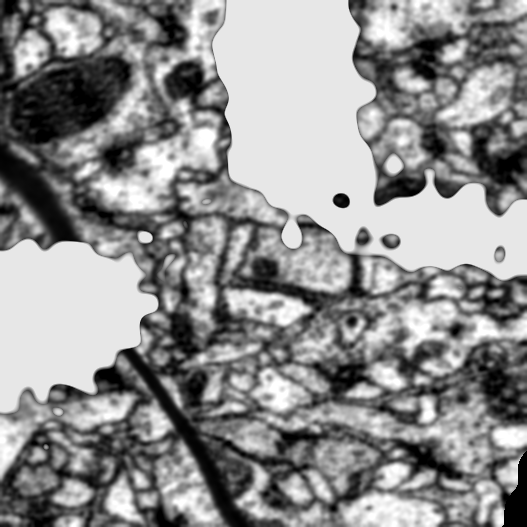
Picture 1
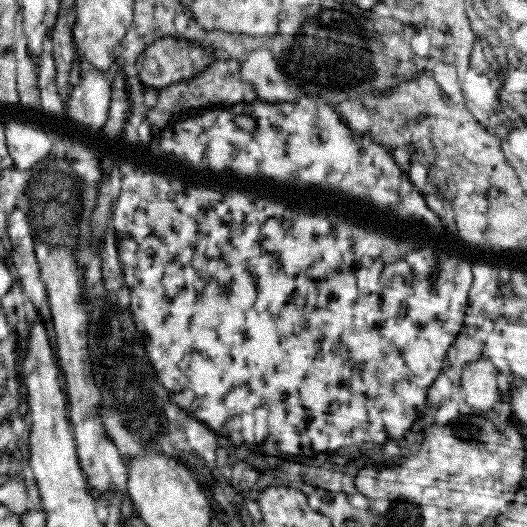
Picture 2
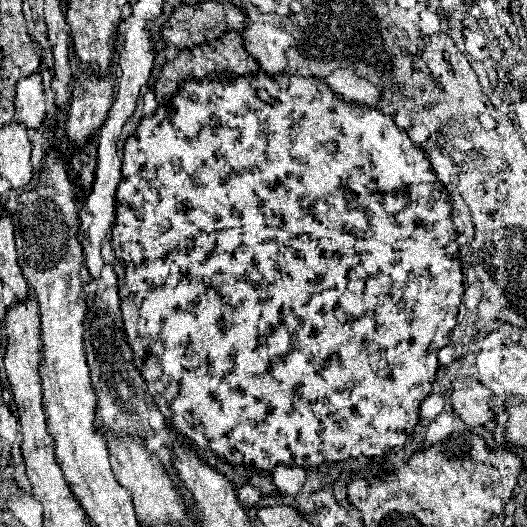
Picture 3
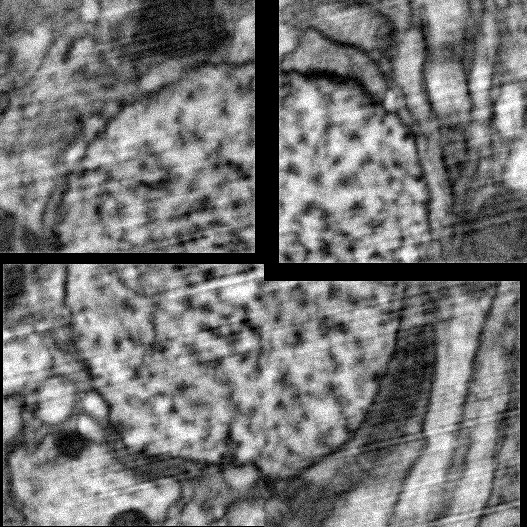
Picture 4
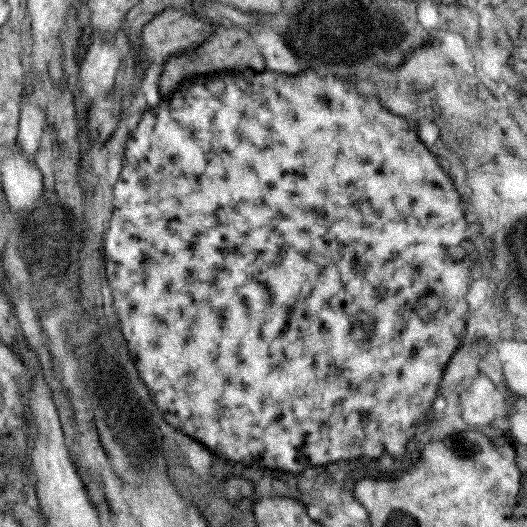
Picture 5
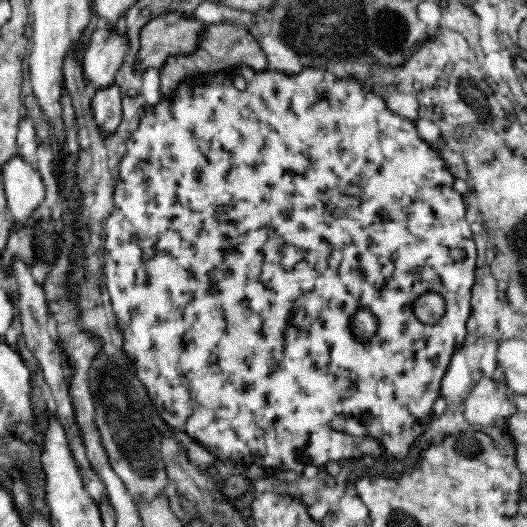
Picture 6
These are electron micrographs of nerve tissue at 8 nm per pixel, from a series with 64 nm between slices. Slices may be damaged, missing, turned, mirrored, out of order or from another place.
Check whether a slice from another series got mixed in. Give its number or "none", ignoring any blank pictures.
1

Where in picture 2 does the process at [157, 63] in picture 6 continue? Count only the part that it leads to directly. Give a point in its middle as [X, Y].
[176, 60]

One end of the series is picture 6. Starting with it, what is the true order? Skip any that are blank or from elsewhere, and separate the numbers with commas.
6, 5, 2, 4, 3

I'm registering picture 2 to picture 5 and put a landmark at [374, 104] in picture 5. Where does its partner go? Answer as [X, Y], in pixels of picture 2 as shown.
[366, 136]

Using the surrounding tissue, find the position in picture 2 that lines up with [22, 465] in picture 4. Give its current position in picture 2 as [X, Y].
[512, 449]

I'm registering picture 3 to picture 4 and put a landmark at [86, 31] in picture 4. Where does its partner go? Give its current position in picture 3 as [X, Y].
[431, 42]

